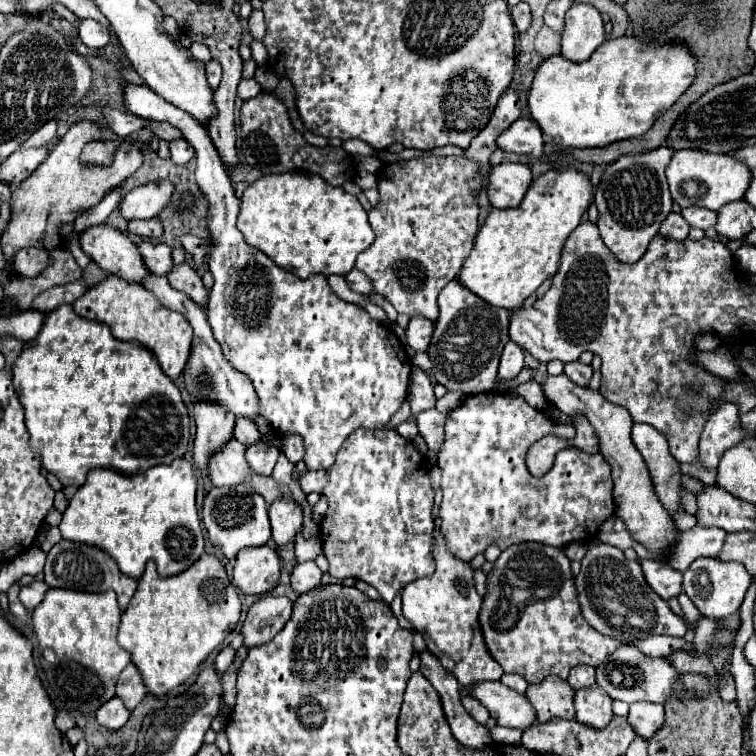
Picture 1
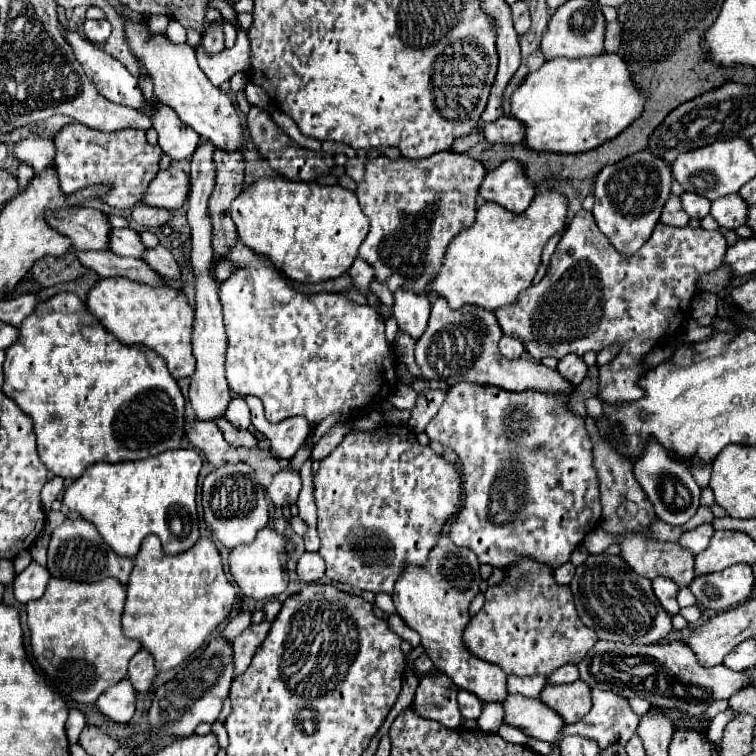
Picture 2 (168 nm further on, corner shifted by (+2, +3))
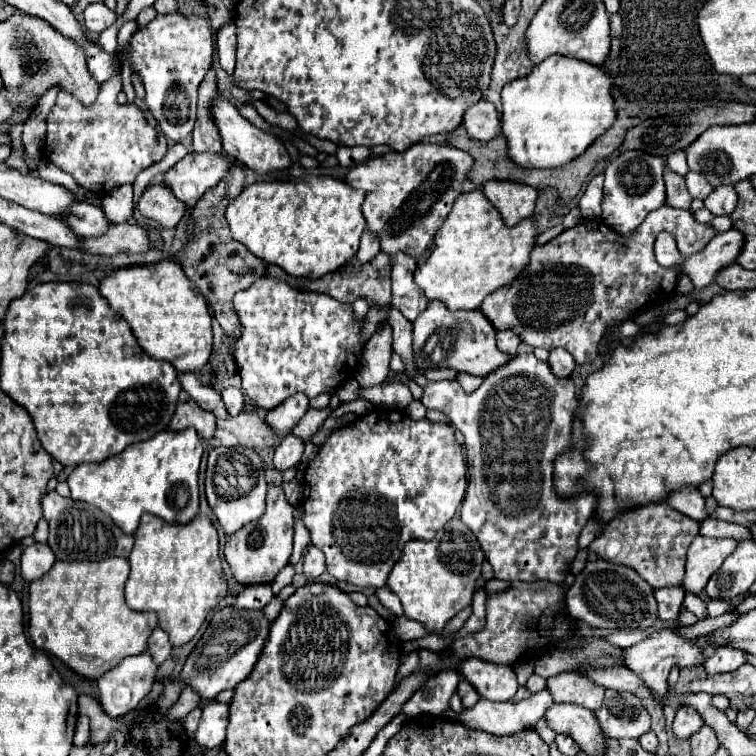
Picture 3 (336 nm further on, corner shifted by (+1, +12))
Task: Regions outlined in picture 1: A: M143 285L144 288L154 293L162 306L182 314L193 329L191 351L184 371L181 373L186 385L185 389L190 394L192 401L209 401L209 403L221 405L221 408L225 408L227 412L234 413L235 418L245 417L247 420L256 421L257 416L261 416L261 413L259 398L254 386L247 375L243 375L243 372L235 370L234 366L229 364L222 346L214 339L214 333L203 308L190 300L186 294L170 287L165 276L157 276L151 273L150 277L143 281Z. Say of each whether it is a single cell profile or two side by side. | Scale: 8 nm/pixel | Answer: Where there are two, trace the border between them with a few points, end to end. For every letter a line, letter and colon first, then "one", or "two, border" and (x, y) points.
A: one

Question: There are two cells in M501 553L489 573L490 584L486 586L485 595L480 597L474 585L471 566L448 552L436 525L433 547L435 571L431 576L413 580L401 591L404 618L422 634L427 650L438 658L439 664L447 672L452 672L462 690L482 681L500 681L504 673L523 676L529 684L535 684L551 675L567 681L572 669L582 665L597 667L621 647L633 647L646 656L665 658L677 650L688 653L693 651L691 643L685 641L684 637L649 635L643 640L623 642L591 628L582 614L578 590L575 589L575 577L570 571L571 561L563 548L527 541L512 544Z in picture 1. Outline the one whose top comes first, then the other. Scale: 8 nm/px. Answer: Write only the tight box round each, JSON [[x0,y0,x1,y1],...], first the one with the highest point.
[[401,525,505,690],[479,541,693,684]]

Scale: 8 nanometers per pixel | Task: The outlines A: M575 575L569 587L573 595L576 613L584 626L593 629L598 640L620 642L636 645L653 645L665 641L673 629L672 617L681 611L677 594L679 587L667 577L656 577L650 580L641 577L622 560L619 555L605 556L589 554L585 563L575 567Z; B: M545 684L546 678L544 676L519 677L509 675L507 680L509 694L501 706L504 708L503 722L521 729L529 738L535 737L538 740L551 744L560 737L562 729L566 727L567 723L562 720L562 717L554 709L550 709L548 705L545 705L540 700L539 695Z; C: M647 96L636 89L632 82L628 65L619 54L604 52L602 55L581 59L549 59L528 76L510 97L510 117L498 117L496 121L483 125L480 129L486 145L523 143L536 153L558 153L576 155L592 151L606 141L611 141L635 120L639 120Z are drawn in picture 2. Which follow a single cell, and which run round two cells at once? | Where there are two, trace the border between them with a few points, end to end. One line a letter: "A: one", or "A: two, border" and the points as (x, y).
A: two, border (652, 580), (651, 587), (655, 597), (672, 616)
B: two, border (509, 694), (524, 696), (538, 698)
C: two, border (510, 116), (524, 127), (523, 142)

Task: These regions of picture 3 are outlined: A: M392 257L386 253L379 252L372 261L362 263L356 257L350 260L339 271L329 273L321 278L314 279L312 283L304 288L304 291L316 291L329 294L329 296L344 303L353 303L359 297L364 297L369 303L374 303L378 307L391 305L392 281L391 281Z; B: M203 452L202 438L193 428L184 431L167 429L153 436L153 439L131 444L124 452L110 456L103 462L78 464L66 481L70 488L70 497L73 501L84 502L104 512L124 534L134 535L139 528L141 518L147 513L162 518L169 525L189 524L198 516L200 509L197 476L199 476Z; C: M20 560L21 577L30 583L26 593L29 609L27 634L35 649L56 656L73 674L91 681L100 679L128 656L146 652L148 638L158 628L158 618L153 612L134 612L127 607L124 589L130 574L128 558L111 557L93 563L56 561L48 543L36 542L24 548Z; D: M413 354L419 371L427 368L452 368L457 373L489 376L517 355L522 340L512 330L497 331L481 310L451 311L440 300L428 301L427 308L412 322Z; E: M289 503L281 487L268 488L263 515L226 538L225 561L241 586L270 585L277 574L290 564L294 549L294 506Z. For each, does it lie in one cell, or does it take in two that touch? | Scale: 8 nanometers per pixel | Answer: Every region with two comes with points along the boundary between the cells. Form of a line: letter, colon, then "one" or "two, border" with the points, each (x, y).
A: one
B: one
C: two, border (55, 560), (43, 575), (30, 583)
D: two, border (497, 331), (495, 335), (496, 345), (513, 356)
E: one

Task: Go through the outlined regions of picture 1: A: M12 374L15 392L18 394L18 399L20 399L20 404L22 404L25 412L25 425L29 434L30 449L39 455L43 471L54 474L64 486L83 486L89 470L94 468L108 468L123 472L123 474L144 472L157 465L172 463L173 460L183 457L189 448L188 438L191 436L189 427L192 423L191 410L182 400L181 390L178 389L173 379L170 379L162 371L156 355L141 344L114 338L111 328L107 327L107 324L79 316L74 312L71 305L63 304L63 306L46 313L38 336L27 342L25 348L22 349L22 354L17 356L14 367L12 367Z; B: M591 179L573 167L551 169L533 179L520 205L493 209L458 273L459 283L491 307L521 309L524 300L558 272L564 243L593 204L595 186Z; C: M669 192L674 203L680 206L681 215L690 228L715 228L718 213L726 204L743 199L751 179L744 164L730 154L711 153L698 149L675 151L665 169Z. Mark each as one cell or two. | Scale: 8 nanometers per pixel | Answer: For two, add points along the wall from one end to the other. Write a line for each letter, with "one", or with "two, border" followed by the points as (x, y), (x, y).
A: one
B: one
C: two, border (682, 209), (690, 205), (698, 205), (716, 211)

